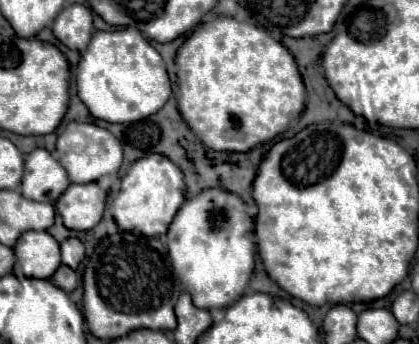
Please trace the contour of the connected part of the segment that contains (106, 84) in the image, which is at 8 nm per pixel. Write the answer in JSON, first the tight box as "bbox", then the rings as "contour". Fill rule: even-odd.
{"bbox":[77,26,171,124],"contour":[[[130,26],[93,34],[77,68],[77,90],[95,118],[131,124],[163,108],[171,96],[171,80],[161,54],[137,28]]]}

